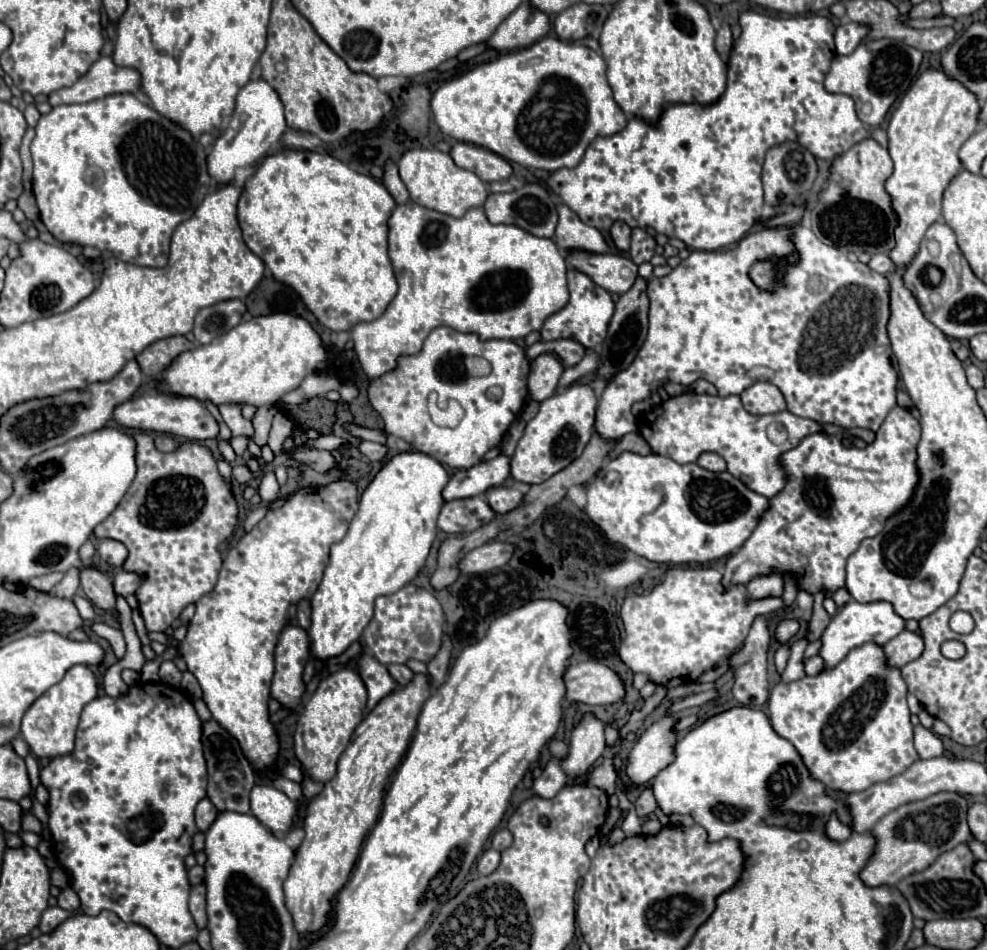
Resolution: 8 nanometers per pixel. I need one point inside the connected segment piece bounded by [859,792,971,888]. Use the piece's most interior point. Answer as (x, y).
(907, 840)

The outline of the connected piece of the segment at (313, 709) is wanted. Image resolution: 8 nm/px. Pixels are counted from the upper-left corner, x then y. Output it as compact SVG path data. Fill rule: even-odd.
M341 668L321 680L313 696L305 702L297 720L294 752L305 772L317 782L329 782L335 776L337 760L347 748L355 728L363 720L363 708L367 704L367 688L355 668Z

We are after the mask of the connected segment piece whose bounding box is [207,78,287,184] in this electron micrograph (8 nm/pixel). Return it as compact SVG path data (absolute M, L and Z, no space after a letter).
M263 78L249 80L237 94L235 112L231 116L227 130L217 138L213 150L207 158L209 174L219 184L231 182L235 176L235 170L239 166L251 166L255 160L259 160L271 148L271 144L275 144L281 138L281 134L285 130L287 130L287 122L285 122L283 104L279 100L279 94Z

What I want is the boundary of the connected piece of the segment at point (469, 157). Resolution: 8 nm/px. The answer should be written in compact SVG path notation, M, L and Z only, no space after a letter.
M467 142L455 144L451 148L451 158L459 168L475 172L483 182L507 180L513 174L513 168L505 158L475 144L467 144Z

